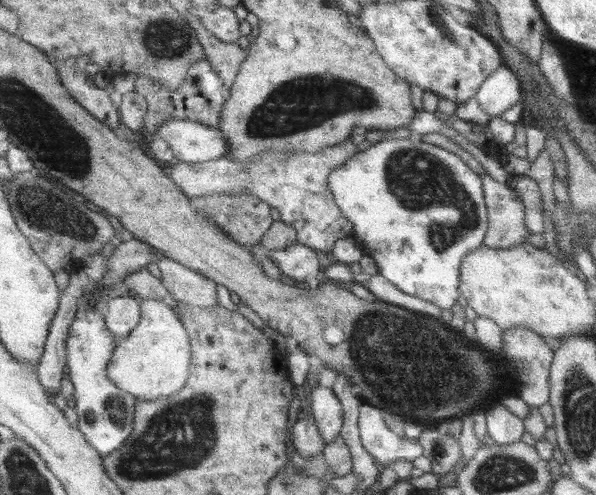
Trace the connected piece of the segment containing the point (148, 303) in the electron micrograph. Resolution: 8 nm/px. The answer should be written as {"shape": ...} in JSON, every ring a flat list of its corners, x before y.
{"shape":[[159,299,143,300,143,319,128,340,116,347,109,374,124,391,139,400,154,400,180,393,188,383,194,352,191,336,177,311]]}

